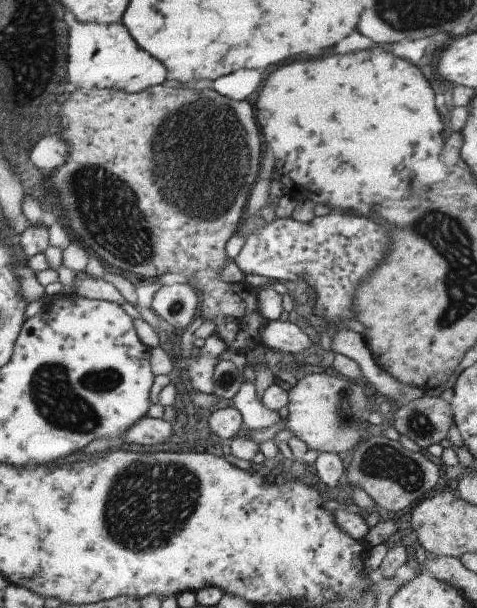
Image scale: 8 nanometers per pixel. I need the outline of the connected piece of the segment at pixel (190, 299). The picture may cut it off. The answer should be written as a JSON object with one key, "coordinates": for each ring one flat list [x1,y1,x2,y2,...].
{"coordinates":[[188,283,162,286,153,296,152,309,178,329,187,328,199,315,201,295]]}

